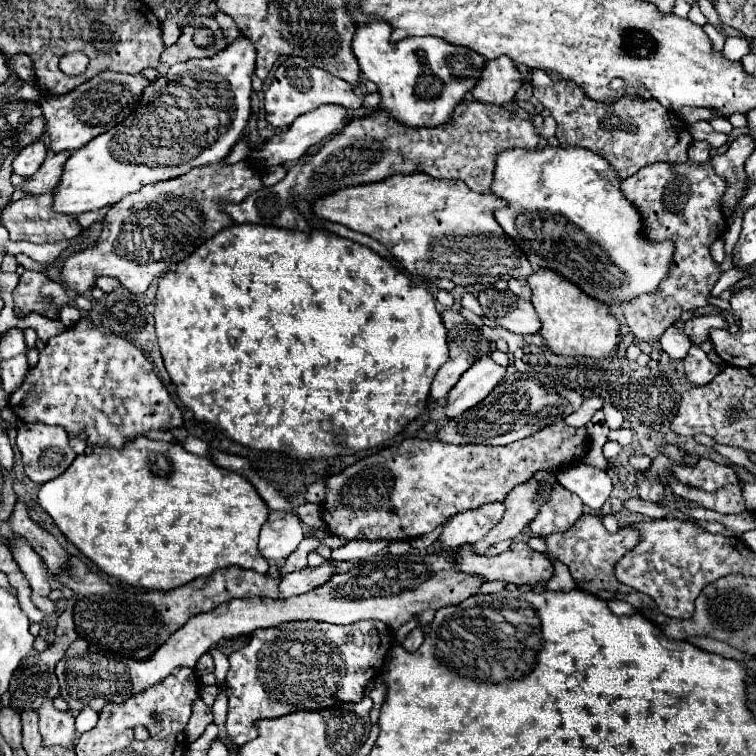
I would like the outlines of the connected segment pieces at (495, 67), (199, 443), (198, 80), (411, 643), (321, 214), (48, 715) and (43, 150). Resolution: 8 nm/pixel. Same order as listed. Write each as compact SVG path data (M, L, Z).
M502 55L498 59L484 63L484 71L480 75L480 81L472 89L472 95L482 103L506 105L514 99L520 85L522 79L516 63Z
M188 435L184 441L182 441L182 447L186 449L186 451L190 451L190 453L196 453L196 455L210 455L208 453L208 445L202 441L202 439L198 439L198 437L192 437L192 435Z
M236 37L224 51L206 59L190 59L186 63L178 63L168 69L166 77L150 83L138 103L136 111L104 135L92 139L78 151L72 151L68 161L64 163L62 179L52 191L54 205L52 209L64 215L76 215L86 211L96 211L106 205L118 203L124 195L136 193L136 189L156 183L168 181L184 175L192 167L216 165L220 163L232 149L232 145L240 139L252 107L250 107L250 79L256 69L256 49L248 37Z
M412 629L410 633L408 633L408 637L404 639L404 643L402 643L402 647L408 651L408 653L414 653L420 645L422 645L422 639L424 639L424 635L422 635L422 629Z
M394 173L384 181L338 189L336 193L330 193L312 203L312 211L318 219L346 225L352 231L366 233L380 241L408 273L422 279L450 279L456 285L494 285L498 279L526 279L534 271L526 255L516 247L516 243L512 243L512 239L508 239L508 235L504 235L502 227L496 223L494 209L498 207L504 207L504 199L492 193L476 193L466 187L464 181L432 179L426 173Z
M46 699L44 705L38 709L40 717L40 733L44 737L44 745L62 745L70 747L74 745L74 715L58 711L52 703L52 699Z
M36 141L36 143L24 147L18 153L18 157L14 159L14 173L22 175L22 177L34 175L36 169L40 169L46 155L48 155L48 147L44 145L44 141Z

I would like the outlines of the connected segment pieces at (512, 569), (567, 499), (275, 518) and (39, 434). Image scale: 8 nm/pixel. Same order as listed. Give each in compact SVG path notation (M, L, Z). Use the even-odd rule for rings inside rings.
M514 541L504 553L496 555L496 557L488 557L488 555L474 555L470 551L468 545L460 547L460 557L456 561L456 567L460 571L466 571L466 573L478 573L482 575L486 581L498 581L498 579L504 579L504 581L510 581L510 583L516 583L516 585L526 585L526 583L538 583L542 579L550 579L552 577L552 563L548 561L546 555L542 553L536 553L532 551L524 541Z
M560 483L552 485L552 497L540 507L534 521L528 525L532 535L546 537L552 533L566 531L584 513L584 503L576 493L566 491Z
M272 511L260 531L260 553L268 561L286 559L304 539L296 513Z
M44 423L20 425L16 445L22 453L24 473L40 485L64 473L76 457L68 445L68 433L62 427L44 427Z

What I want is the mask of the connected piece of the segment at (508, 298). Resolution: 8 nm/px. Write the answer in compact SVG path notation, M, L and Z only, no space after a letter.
M488 287L480 291L478 301L488 319L500 323L500 327L520 333L520 335L534 335L540 331L542 323L528 299L520 299L512 291L498 291Z

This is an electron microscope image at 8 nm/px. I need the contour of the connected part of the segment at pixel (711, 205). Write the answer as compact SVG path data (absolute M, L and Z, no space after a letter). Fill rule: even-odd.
M710 161L652 163L620 183L620 191L624 191L624 197L638 209L642 217L642 237L656 243L674 243L672 267L660 281L658 289L648 293L644 299L638 295L622 303L626 325L638 339L656 343L664 329L676 323L684 311L706 307L708 295L720 277L720 267L710 257L710 245L724 235L728 225L720 207L724 189L726 183L712 171Z

